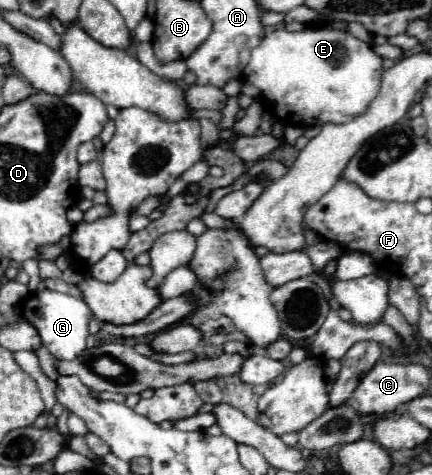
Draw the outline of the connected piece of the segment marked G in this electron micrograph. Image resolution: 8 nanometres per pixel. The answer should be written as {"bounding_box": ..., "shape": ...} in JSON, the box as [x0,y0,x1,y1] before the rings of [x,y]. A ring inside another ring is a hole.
{"bounding_box":[22,290,92,360],"shape":[[[52,290],[34,292],[22,306],[22,318],[38,330],[42,344],[50,350],[54,358],[74,360],[76,356],[80,356],[80,352],[84,352],[88,338],[88,322],[92,320],[92,312],[82,298],[74,298]]]}

